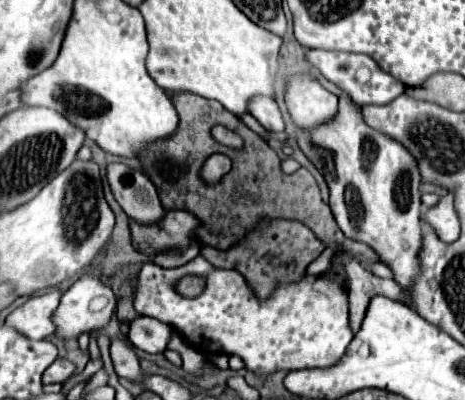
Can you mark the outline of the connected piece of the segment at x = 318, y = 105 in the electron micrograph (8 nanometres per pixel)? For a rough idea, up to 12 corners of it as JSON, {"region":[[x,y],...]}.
{"region":[[307,75],[289,77],[285,101],[297,127],[331,121],[337,95]]}

